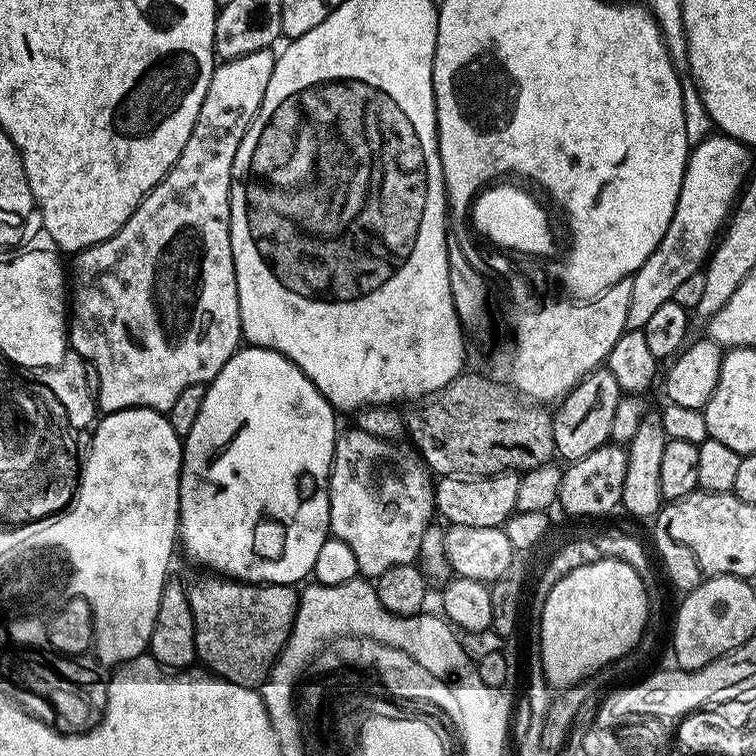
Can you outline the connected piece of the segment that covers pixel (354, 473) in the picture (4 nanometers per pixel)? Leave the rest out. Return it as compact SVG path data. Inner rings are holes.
M349 427L349 432L341 431L336 437L334 446L334 458L332 459L332 472L328 476L328 493L330 494L330 532L333 537L346 546L350 546L350 551L354 553L354 559L358 564L360 576L364 578L375 578L381 576L385 570L390 570L390 566L402 566L411 564L420 555L420 542L424 537L424 532L429 528L432 516L434 518L434 484L430 477L429 469L423 459L411 447L403 448L403 443L384 440L381 436L366 434L358 427Z

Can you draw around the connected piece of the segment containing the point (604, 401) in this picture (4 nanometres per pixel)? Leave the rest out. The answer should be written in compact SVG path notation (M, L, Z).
M601 366L571 388L567 396L555 405L552 429L556 456L561 461L571 462L586 458L586 454L594 454L594 450L611 441L610 426L614 423L621 395L618 378L610 374L607 366Z

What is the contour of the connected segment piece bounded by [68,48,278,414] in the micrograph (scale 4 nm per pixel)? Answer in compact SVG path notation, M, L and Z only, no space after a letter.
M272 48L254 50L254 54L246 54L242 58L225 60L217 63L210 86L206 90L206 98L202 98L202 110L198 110L198 118L194 122L194 130L190 130L190 138L186 146L182 146L182 154L178 154L178 162L146 194L146 198L130 214L130 218L106 242L98 242L94 246L84 248L75 253L70 260L70 315L68 318L68 342L71 351L76 352L94 370L98 370L98 386L94 389L96 402L101 413L107 414L126 410L127 408L153 408L155 412L167 414L170 406L178 399L178 394L191 384L207 385L226 366L226 362L238 351L242 344L240 331L240 303L238 302L238 282L234 270L234 254L230 246L230 182L232 181L232 163L234 154L252 124L252 119L261 111L268 95L270 74L278 71L278 56Z

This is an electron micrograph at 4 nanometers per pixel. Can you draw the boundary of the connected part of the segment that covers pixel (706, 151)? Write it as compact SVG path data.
M723 134L708 136L689 151L688 169L682 178L674 218L670 218L670 226L666 226L666 234L662 234L662 242L658 242L654 254L650 254L648 261L631 277L630 314L626 318L626 329L643 330L655 312L672 299L678 285L686 282L690 274L703 269L745 187L747 172L752 168L752 152L749 145Z

